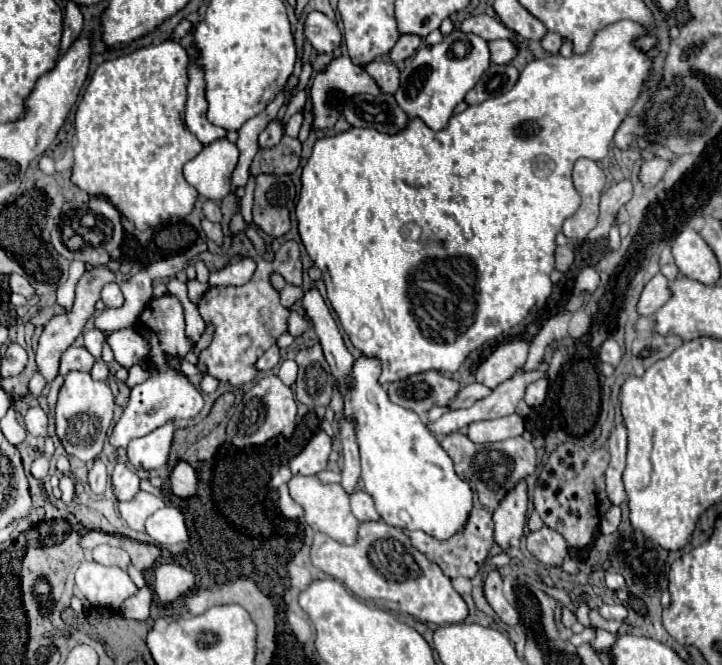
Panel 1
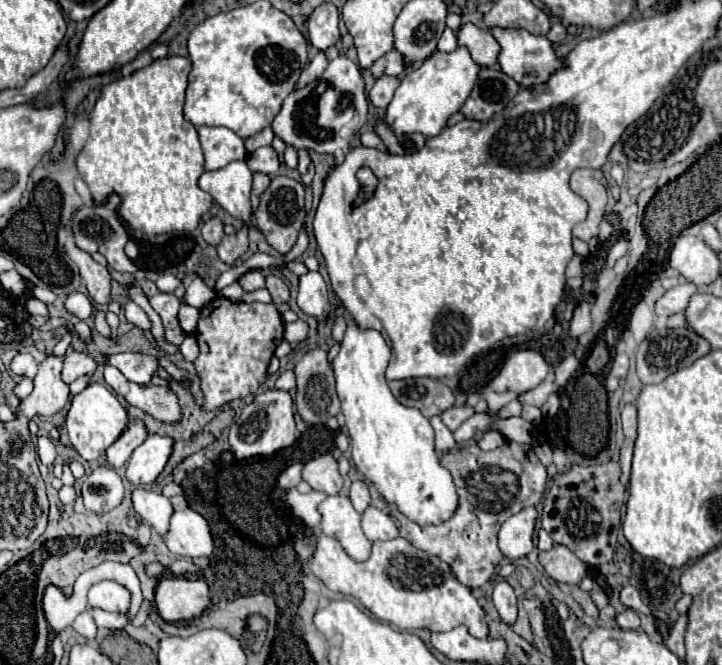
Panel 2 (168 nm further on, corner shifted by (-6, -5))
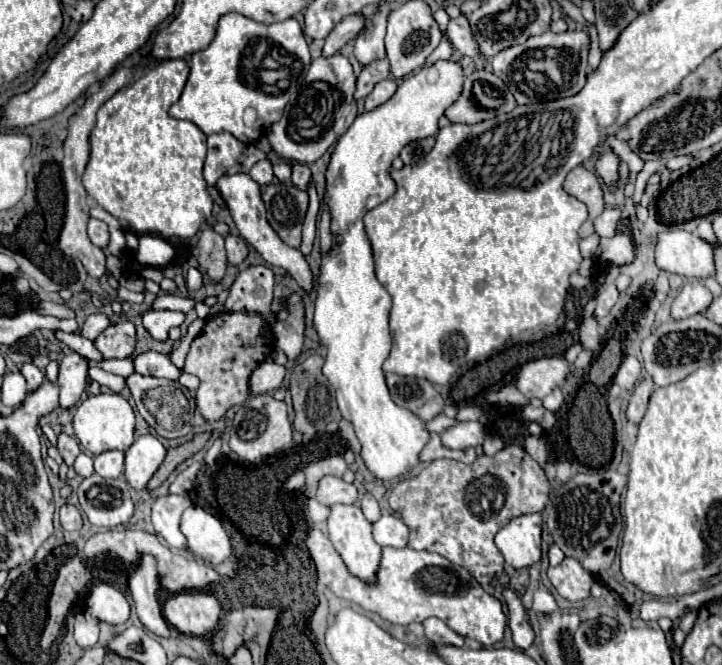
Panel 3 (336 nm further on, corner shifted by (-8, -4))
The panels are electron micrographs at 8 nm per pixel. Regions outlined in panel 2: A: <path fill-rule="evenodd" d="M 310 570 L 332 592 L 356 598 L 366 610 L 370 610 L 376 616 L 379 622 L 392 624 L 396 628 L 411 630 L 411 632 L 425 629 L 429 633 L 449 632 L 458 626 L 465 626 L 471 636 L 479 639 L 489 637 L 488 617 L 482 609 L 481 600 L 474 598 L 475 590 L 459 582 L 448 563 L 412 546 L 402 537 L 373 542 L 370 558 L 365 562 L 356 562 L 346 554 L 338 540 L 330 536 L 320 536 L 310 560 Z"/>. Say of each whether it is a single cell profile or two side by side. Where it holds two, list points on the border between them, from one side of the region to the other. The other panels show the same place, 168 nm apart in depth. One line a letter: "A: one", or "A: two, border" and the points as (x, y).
A: one

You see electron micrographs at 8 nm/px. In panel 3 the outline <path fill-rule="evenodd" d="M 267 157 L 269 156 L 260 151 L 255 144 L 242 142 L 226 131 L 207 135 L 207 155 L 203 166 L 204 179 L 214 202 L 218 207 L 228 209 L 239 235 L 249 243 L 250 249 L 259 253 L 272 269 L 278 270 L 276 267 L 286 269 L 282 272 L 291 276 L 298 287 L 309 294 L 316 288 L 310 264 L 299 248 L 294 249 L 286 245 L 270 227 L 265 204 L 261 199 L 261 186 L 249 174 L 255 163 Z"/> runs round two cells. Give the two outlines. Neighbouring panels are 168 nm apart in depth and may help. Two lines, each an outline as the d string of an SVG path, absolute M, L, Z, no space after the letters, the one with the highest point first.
M226 131L207 135L203 175L216 205L225 206L215 188L222 175L249 173L255 163L267 157L255 144L242 142Z
M233 173L231 175L222 175L216 182L215 186L220 197L228 209L231 218L234 219L239 235L242 236L250 249L255 250L274 270L276 267L282 267L286 271L282 271L296 281L298 287L304 293L311 293L316 288L316 282L310 264L300 249L289 247L278 237L276 231L270 227L267 220L267 211L264 202L261 199L261 186L257 181L250 177L249 173Z

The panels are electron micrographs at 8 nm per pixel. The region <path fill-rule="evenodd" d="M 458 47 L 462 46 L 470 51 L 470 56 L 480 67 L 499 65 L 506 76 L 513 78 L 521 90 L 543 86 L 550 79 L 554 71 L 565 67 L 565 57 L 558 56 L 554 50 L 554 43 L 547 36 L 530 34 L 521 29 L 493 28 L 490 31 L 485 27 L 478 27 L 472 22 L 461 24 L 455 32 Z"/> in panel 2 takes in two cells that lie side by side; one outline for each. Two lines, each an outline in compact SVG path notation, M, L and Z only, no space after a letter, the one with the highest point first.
M466 22L466 24L461 24L455 35L458 47L467 48L474 62L480 67L497 65L500 45L487 28L481 28L472 22Z
M493 28L489 31L498 45L500 52L497 56L497 65L506 76L513 78L521 90L533 89L536 86L543 86L550 79L554 71L565 67L565 57L558 56L554 50L554 43L548 40L547 36L530 34L521 29Z

